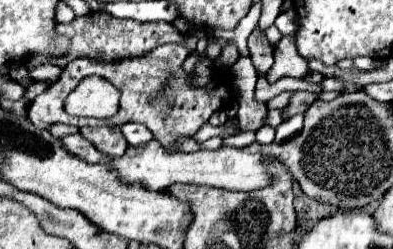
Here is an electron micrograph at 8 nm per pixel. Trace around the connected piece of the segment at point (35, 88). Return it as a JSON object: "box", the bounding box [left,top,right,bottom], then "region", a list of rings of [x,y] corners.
{"box":[24,81,50,101],"region":[[[32,81],[28,87],[26,87],[26,93],[24,93],[24,99],[28,99],[28,101],[32,101],[36,95],[40,95],[40,93],[44,93],[46,89],[50,87],[50,83],[46,85],[46,81]]]}

